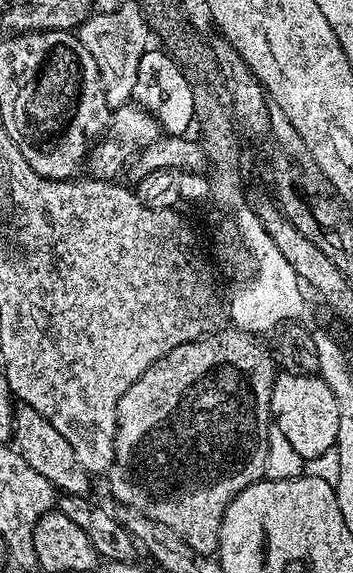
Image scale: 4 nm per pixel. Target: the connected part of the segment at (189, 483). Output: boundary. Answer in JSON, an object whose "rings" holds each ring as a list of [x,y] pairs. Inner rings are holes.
{"rings":[[[224,327],[207,337],[200,337],[190,343],[182,343],[174,347],[174,351],[167,353],[158,363],[154,363],[139,379],[126,391],[118,403],[116,412],[116,460],[114,467],[109,469],[107,480],[116,481],[116,493],[123,504],[138,510],[142,515],[152,517],[158,523],[166,523],[176,533],[184,535],[184,541],[194,547],[194,551],[215,554],[220,547],[220,528],[224,522],[224,512],[228,504],[233,501],[247,485],[253,485],[264,477],[264,464],[268,454],[268,434],[270,432],[271,389],[278,374],[278,365],[274,360],[274,353],[253,334],[244,333],[233,327]]]}

